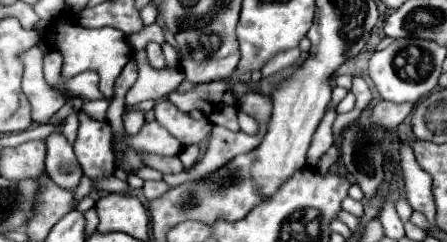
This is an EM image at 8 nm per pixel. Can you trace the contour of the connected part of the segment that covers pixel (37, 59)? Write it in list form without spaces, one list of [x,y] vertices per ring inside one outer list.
[[[36,47],[22,53],[22,63],[24,63],[22,89],[24,89],[26,97],[30,99],[32,119],[36,123],[40,123],[40,125],[48,123],[50,117],[66,103],[66,97],[58,89],[50,87],[44,81],[42,57],[44,57],[44,53],[40,49],[36,49]]]

